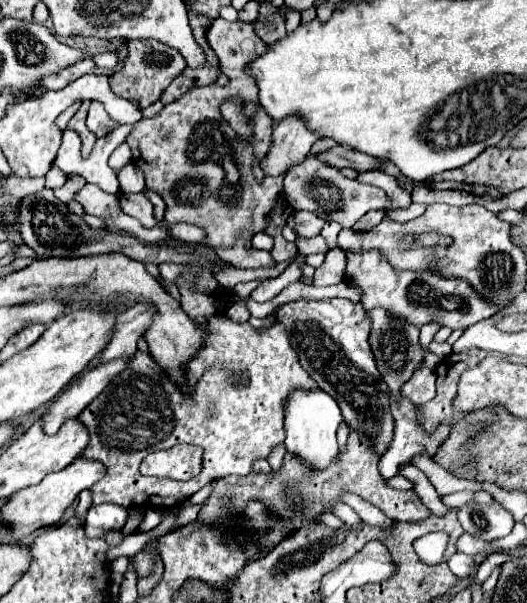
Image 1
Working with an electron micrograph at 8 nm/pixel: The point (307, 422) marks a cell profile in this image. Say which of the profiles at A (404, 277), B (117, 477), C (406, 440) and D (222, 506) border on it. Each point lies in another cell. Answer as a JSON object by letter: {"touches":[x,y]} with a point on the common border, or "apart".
{"A":"apart","B":{"touches":[284,407]},"C":"apart","D":{"touches":[308,465]}}

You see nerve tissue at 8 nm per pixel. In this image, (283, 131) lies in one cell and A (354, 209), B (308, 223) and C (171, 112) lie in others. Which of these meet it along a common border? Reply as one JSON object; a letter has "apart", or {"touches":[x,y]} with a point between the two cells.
{"A":{"touches":[296,165]},"B":"apart","C":{"touches":[269,146]}}

